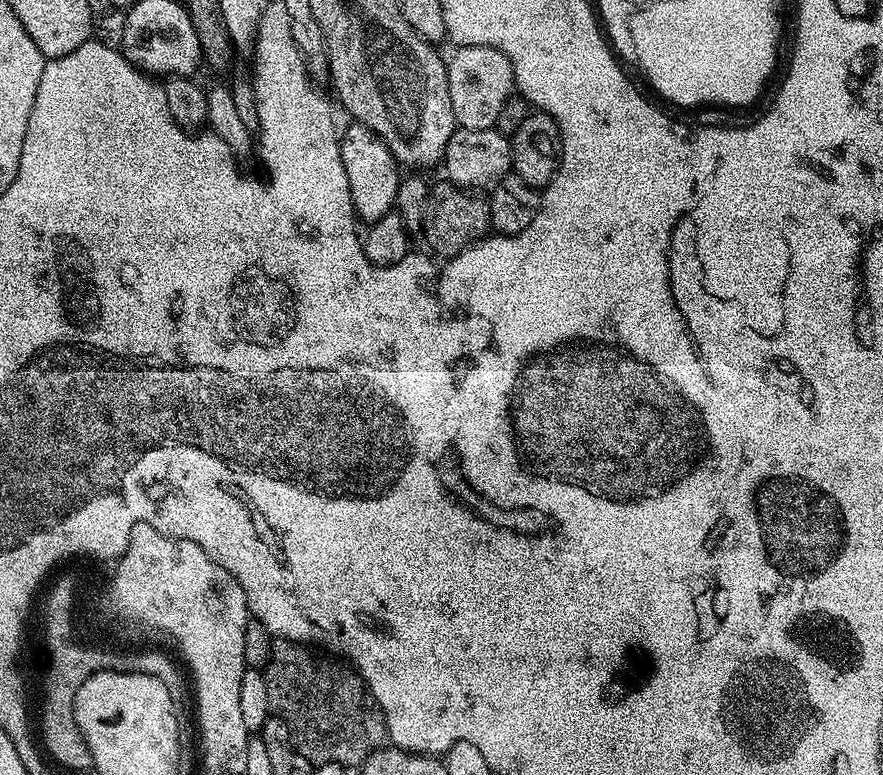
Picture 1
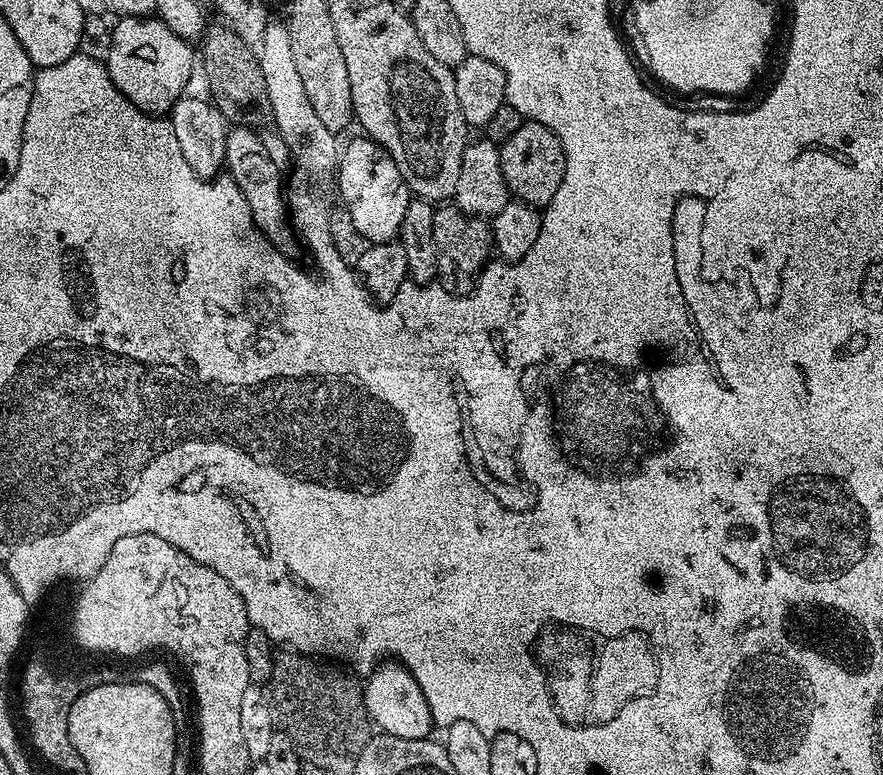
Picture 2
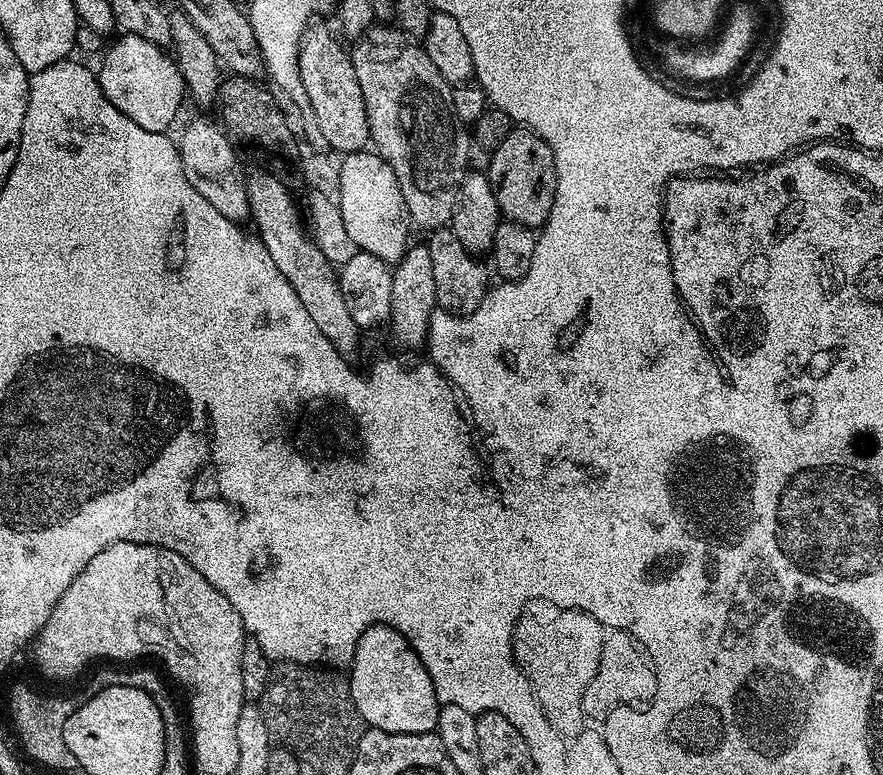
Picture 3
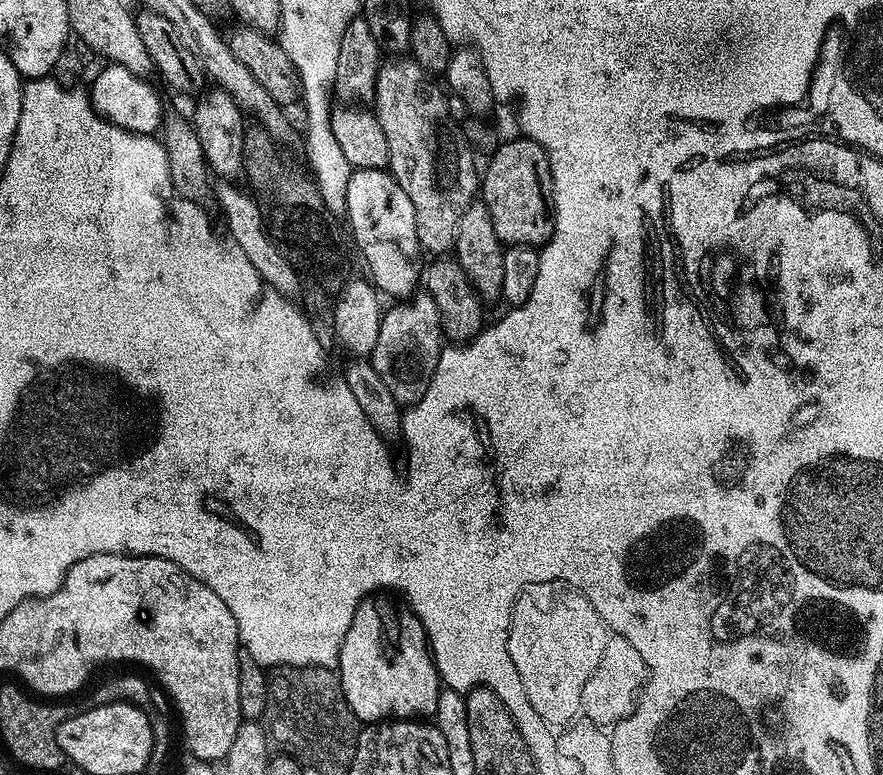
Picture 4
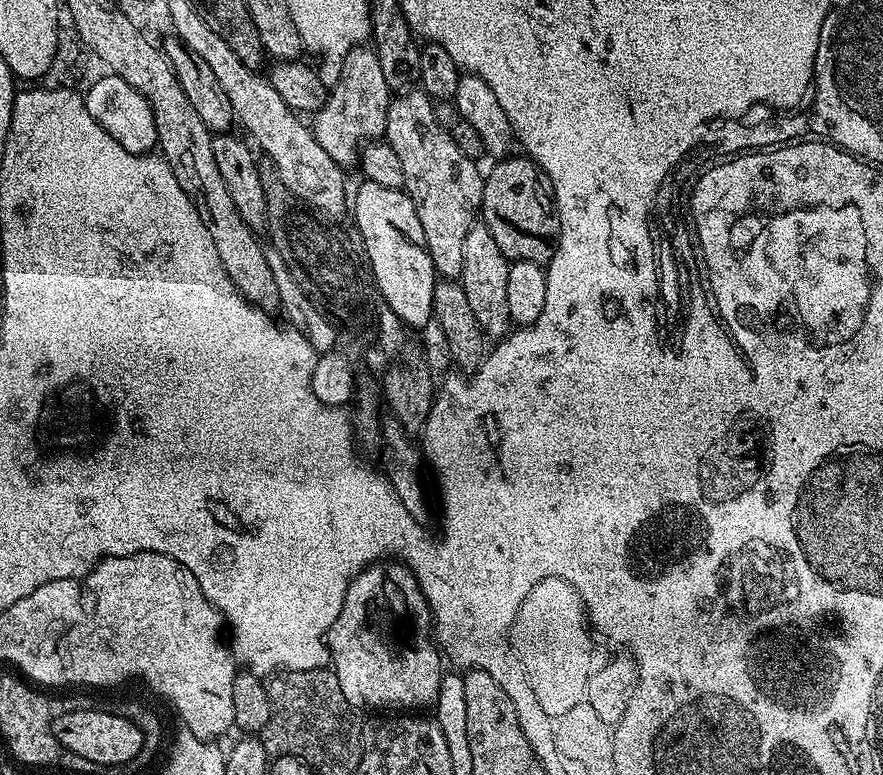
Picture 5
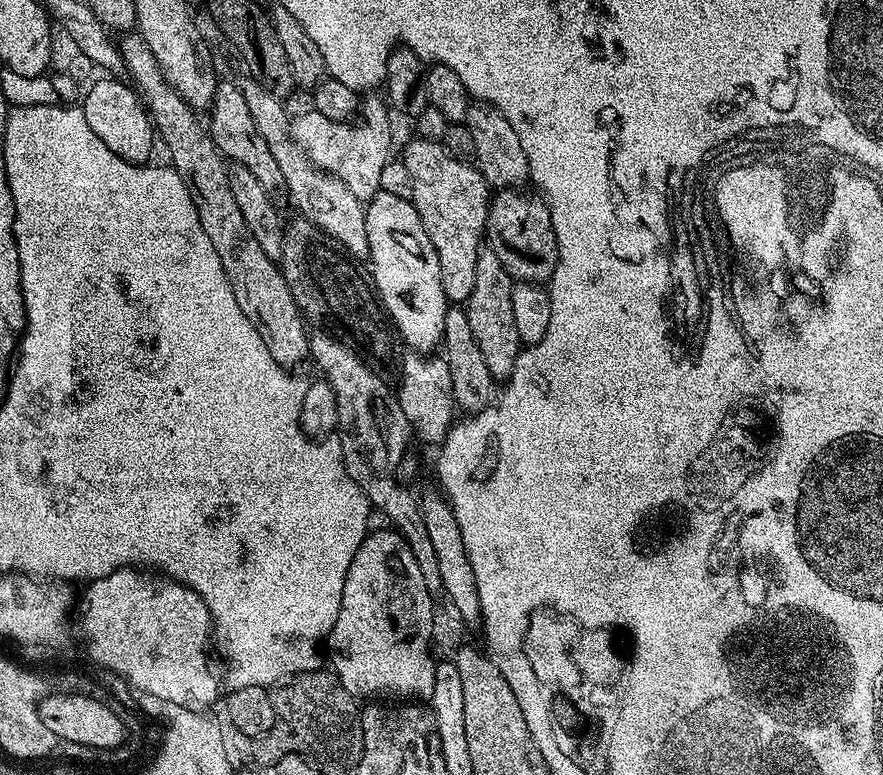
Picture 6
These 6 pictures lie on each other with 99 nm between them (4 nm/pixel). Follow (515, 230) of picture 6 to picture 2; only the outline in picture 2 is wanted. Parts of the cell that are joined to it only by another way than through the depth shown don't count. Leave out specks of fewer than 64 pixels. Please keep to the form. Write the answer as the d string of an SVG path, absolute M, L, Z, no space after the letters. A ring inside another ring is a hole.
M524 120L518 130L514 130L514 134L499 145L499 149L502 178L509 193L519 203L528 204L531 208L547 208L554 194L558 194L558 186L562 186L562 178L566 174L566 154L562 150L562 142L558 142L547 124Z

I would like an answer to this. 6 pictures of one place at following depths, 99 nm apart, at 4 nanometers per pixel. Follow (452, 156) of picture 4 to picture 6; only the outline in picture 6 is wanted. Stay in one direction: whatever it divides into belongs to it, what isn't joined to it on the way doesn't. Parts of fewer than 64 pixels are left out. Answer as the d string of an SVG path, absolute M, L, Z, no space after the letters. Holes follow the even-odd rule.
M412 138L404 148L402 159L414 181L412 205L418 210L418 218L422 218L422 226L426 226L426 234L430 234L430 242L434 242L438 254L442 290L453 305L463 305L474 290L476 263L486 240L490 186L479 168L452 157L439 139Z

